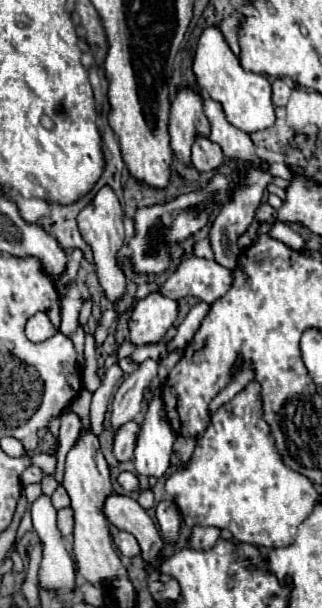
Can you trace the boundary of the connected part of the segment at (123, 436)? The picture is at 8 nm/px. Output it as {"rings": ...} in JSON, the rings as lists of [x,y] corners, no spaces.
{"rings":[[[127,422],[125,426],[121,426],[115,434],[115,442],[113,442],[113,456],[119,462],[127,462],[133,458],[133,448],[135,448],[135,438],[137,438],[137,430],[139,424],[137,422]]]}

